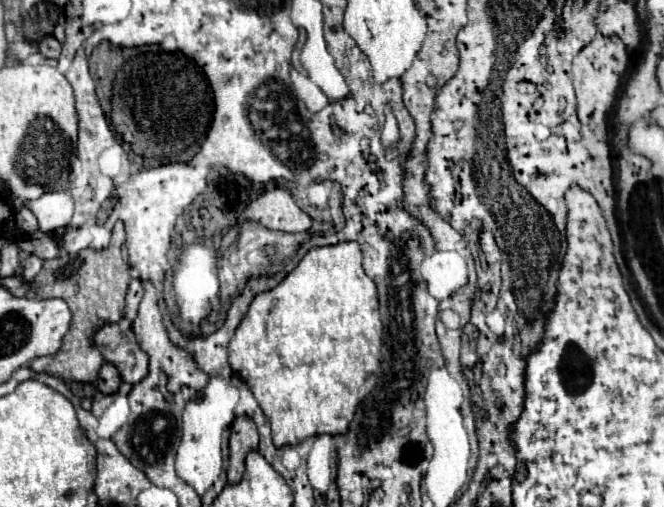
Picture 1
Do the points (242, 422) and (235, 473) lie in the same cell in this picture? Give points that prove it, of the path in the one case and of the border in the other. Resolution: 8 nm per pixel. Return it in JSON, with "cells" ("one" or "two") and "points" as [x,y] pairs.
{"cells":"one","points":[[243,450]]}

